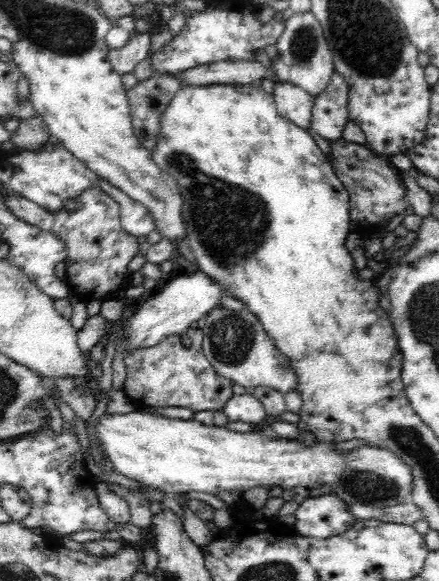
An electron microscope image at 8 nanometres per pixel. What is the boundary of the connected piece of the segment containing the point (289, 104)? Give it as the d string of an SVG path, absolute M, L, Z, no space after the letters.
M278 81L274 82L272 95L280 115L305 130L311 125L313 95L296 84Z

